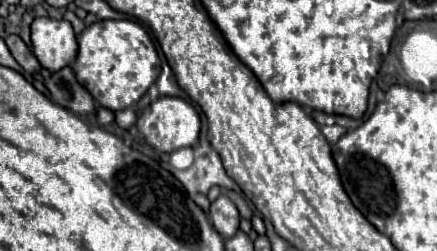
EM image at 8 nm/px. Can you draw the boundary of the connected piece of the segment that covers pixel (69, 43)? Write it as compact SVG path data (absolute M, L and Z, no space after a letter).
M36 18L32 24L32 52L50 72L70 66L78 56L78 44L70 22Z

